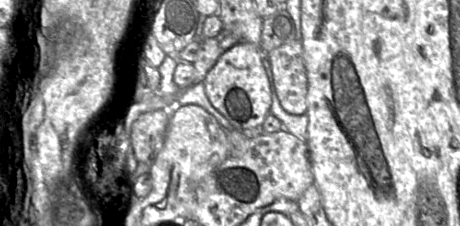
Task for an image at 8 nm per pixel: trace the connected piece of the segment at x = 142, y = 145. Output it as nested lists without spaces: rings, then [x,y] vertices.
[[[155,110],[142,114],[133,123],[131,143],[138,162],[154,162],[163,147],[169,119],[169,110]]]

